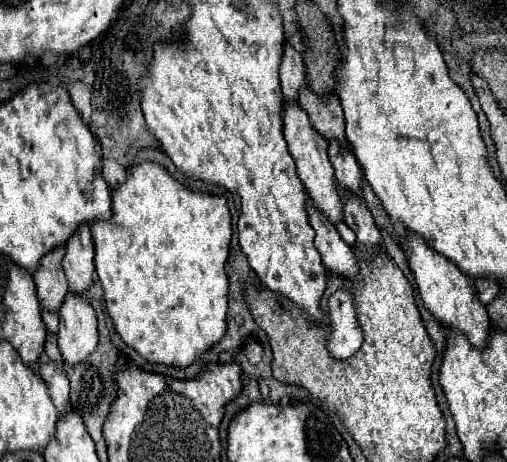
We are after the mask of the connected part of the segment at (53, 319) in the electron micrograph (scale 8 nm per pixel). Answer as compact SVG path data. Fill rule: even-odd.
M42 310L42 318L46 325L48 332L51 332L55 337L59 329L59 317L57 313L52 313L50 311Z

